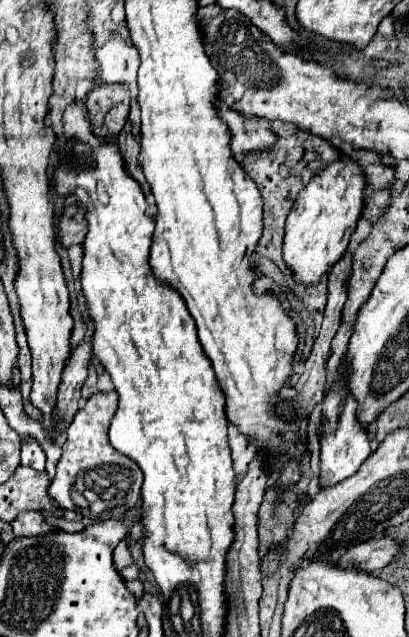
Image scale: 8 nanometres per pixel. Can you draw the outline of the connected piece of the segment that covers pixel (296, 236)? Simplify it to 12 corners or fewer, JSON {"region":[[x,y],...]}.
{"region":[[320,169],[286,219],[284,263],[318,283],[362,215],[364,171]]}

